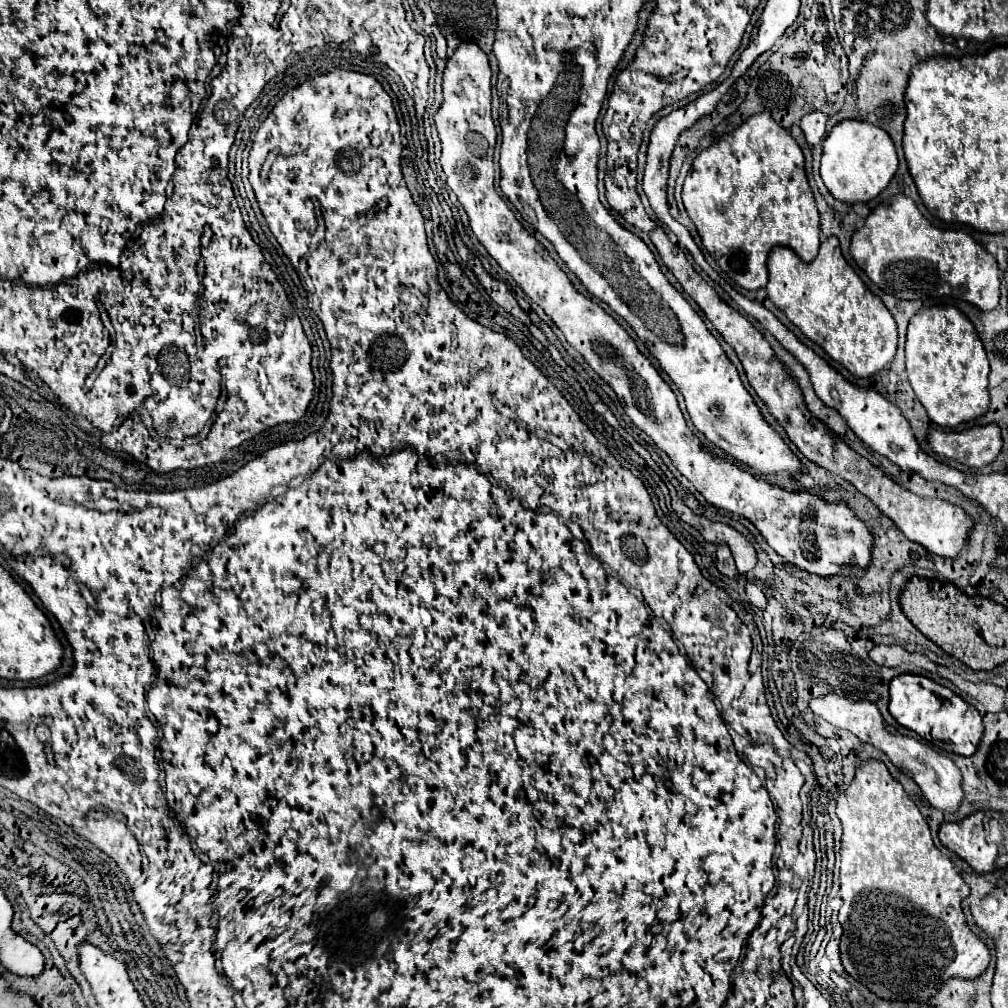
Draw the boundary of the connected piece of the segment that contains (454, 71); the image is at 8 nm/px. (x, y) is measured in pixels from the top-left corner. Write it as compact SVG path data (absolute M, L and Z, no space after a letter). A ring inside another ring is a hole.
M461 42L457 46L457 50L453 52L451 58L447 58L447 66L443 72L443 104L435 114L435 128L439 132L441 138L441 166L443 172L447 176L447 186L457 194L459 202L463 204L469 222L471 222L471 230L475 232L477 240L485 246L485 250L489 252L489 256L507 272L513 276L513 280L517 282L517 286L535 302L539 304L545 314L557 324L557 328L563 332L565 340L585 358L585 362L615 390L625 414L633 420L633 424L643 430L675 464L675 468L701 492L701 496L723 510L731 510L743 518L747 518L765 538L765 542L789 564L803 568L811 574L819 574L819 576L841 576L841 574L849 574L847 566L857 564L857 572L861 572L869 560L871 560L871 544L873 544L873 536L867 530L867 526L855 518L855 514L841 502L825 502L819 496L811 496L809 492L787 492L781 490L777 486L771 486L763 480L753 478L747 470L741 470L739 466L727 462L727 460L717 460L713 458L703 446L701 442L691 434L691 430L685 424L685 418L679 410L677 398L673 394L673 390L669 388L669 384L659 376L659 372L655 370L655 366L637 350L633 338L603 310L599 308L593 300L583 298L583 294L579 294L573 284L569 282L567 274L559 268L559 264L549 256L547 248L537 242L523 226L521 222L515 218L515 214L511 212L511 208L503 202L503 198L497 194L495 186L493 186L493 148L495 148L495 124L491 118L491 68L489 68L489 60L485 56L485 52L475 46L473 42ZM811 522L813 524L813 542L805 538L805 548L803 548L803 524Z

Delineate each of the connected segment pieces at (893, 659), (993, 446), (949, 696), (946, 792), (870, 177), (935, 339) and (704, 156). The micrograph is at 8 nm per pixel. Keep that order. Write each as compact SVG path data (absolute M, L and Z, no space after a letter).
M875 644L869 652L869 658L873 662L877 662L879 666L899 666L899 664L915 664L923 670L929 670L929 672L937 672L937 666L923 654L911 654L907 652L905 648L893 644L893 646L887 646L887 644Z
M987 424L949 434L939 430L929 430L927 444L937 456L945 460L955 460L971 468L981 468L997 458L1003 442L999 426Z
M901 674L889 684L889 712L905 728L917 732L921 738L929 740L945 752L955 752L971 756L977 750L977 744L983 734L983 722L979 712L967 704L961 696L949 688L933 682L927 676L919 674Z
M829 694L829 696L823 696L823 698L811 700L809 708L815 712L815 716L821 716L829 724L833 724L837 728L843 728L843 730L855 734L859 740L863 740L863 742L879 748L881 752L885 752L889 756L889 760L903 774L907 774L909 778L913 778L917 782L917 786L921 788L923 796L929 800L931 806L935 806L943 812L955 814L959 810L959 806L963 804L963 798L965 798L963 786L961 786L963 776L961 776L961 770L957 768L957 764L949 756L939 754L931 746L927 746L927 744L923 744L923 742L919 742L911 736L905 736L897 728L885 724L881 712L877 710L877 706L873 702L853 702L853 700Z
M845 120L837 124L823 142L821 156L821 180L833 198L855 204L869 202L879 196L897 172L897 152L893 140L885 130L857 120Z
M957 306L919 310L907 328L907 376L929 418L939 426L957 426L975 420L989 408L989 362L975 326Z
M755 114L733 134L721 136L715 144L701 150L683 184L683 204L697 226L703 246L721 266L721 270L741 288L759 290L767 284L767 254L773 246L793 248L805 262L811 262L819 250L819 210L805 174L805 158L791 136L771 114Z

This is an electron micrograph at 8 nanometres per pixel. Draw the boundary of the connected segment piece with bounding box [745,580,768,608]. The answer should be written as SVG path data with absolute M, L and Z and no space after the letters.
M745 580L745 594L747 594L747 598L749 598L749 602L751 602L753 606L763 608L763 606L768 603L768 601L765 600L765 596L763 596L763 592L761 592L753 582L749 582L749 580Z

